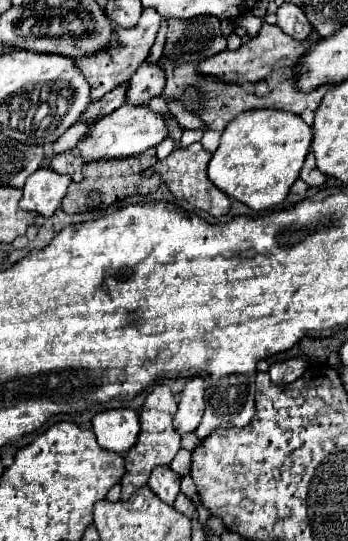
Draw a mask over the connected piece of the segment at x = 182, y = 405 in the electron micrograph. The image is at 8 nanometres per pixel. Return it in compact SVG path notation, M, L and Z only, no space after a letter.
M191 378L179 394L179 410L173 418L173 428L179 434L195 432L205 410L205 382L203 378Z

